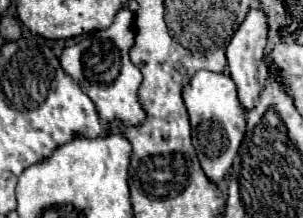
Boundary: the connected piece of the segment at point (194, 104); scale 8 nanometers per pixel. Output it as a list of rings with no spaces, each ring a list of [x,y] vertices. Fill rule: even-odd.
[[[199,70],[191,82],[183,90],[183,100],[189,110],[191,118],[191,132],[193,132],[193,146],[197,150],[201,168],[205,170],[207,178],[219,182],[231,170],[233,158],[241,146],[245,134],[245,112],[237,98],[237,86],[231,76],[221,72]]]

